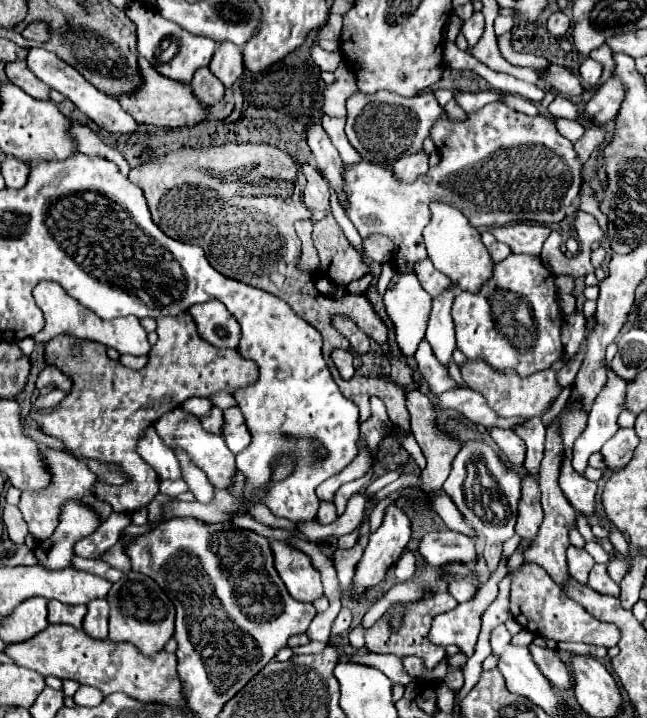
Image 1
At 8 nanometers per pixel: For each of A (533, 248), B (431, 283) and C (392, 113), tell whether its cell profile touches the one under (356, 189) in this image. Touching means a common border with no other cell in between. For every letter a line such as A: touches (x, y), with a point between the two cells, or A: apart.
A: touches (522, 222)
B: touches (419, 263)
C: touches (376, 163)

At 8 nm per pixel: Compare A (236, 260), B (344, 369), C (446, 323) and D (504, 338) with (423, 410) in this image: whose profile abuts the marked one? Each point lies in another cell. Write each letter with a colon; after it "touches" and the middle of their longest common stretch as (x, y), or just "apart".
A: touches (408, 412)
B: apart
C: apart
D: apart

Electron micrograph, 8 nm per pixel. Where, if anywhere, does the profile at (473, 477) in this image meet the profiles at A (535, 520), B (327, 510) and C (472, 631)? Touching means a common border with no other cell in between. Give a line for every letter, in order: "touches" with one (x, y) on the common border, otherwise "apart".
A: touches (518, 507)
B: apart
C: touches (497, 566)

